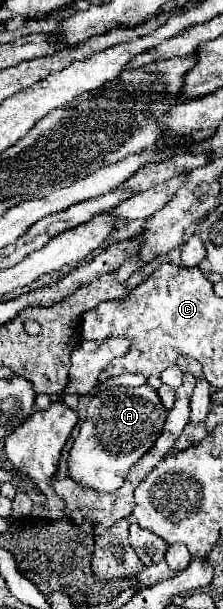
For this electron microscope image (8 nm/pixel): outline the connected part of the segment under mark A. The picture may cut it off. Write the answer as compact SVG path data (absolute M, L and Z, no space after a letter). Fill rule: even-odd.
M111 387L99 391L87 405L87 419L69 451L69 479L77 485L99 491L115 493L129 469L153 447L161 435L167 411L155 389L141 387Z

